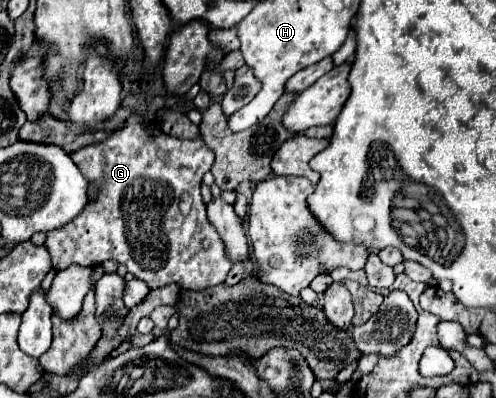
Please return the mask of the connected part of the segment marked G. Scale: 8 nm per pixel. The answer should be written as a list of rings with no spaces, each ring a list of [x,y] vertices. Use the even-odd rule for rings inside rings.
[[[138,122],[114,132],[104,142],[94,142],[80,148],[70,156],[89,183],[98,183],[98,202],[90,202],[84,212],[62,230],[48,232],[44,246],[52,256],[54,270],[64,270],[72,264],[98,266],[112,258],[118,264],[124,264],[134,278],[144,280],[152,290],[166,284],[178,284],[186,290],[204,290],[224,282],[234,262],[228,258],[218,230],[208,222],[206,204],[200,196],[198,184],[214,162],[214,152],[204,144],[202,138],[172,140],[172,136],[158,132],[156,124]],[[172,170],[176,170],[176,174],[188,186],[172,186]]]

